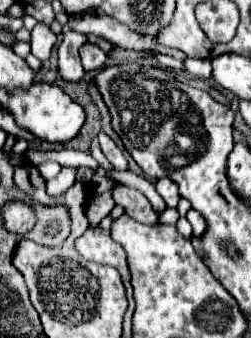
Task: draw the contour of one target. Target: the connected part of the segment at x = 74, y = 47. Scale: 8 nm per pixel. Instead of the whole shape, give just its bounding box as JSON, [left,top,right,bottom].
[58,30,88,82]

